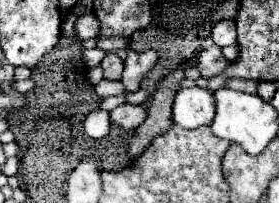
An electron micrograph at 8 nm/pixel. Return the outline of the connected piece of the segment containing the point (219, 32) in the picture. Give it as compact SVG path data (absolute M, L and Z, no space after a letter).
M219 20L215 28L211 30L211 40L217 46L235 46L237 44L237 32L235 32L235 22L233 20Z

